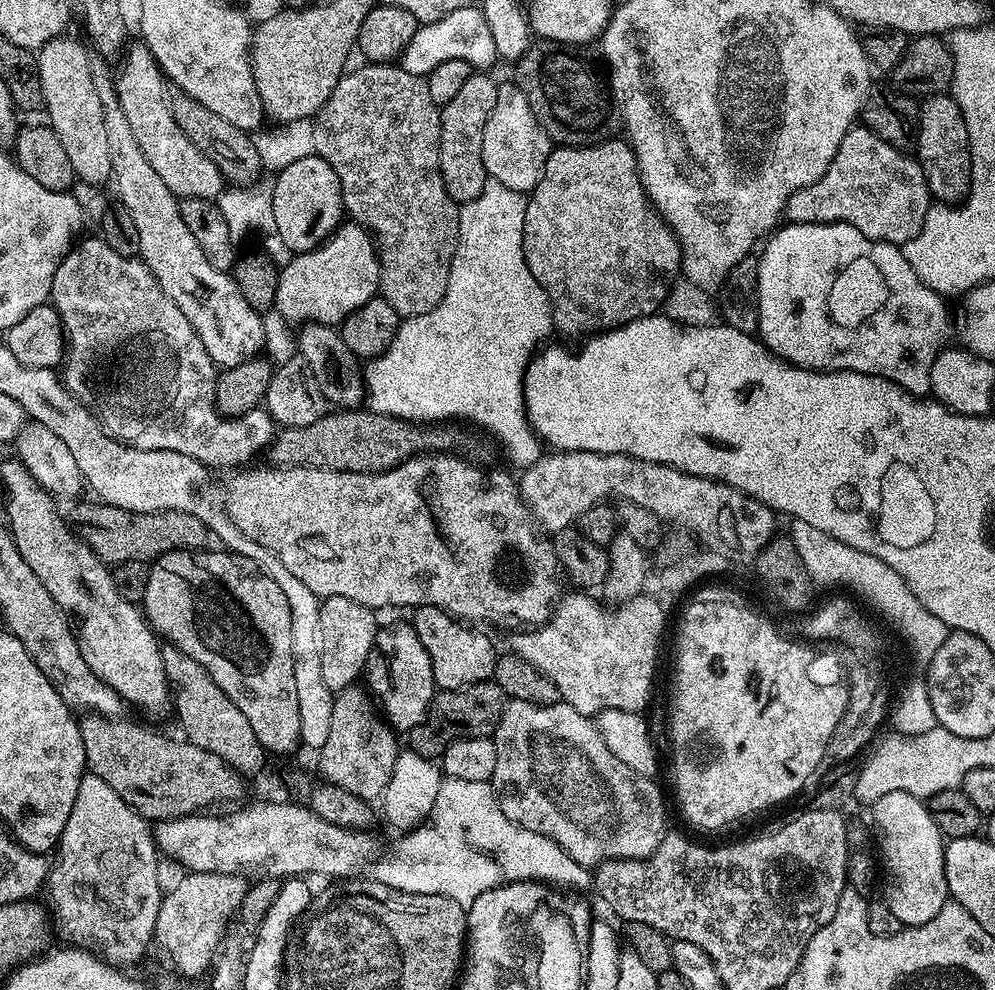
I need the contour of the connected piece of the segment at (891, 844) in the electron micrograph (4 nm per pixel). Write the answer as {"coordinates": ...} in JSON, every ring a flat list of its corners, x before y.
{"coordinates":[[895,792,894,794,886,794,882,798,878,798,874,805,876,811,876,828,880,831,880,852,884,855,884,864,882,860,882,884,884,880,884,895,882,901,888,907,894,917,898,918,904,926,909,928,917,928,919,924,930,922,930,918,934,918,934,914,938,914,938,910,942,910,944,904,949,903,950,897,948,894,948,883,946,882,946,870,944,869,944,850,946,847,945,837,940,835,938,826,934,822,929,805,925,803,921,797,911,796,905,792]]}

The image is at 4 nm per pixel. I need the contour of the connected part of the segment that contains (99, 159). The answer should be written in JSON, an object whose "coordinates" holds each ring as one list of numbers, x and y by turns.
{"coordinates":[[65,34,63,36,55,36,55,38,53,38,50,42,46,42,43,46,41,46,41,48,38,49,38,55,36,56,36,69,38,70,38,74,40,75,40,89,42,90,42,94,44,95,42,108,43,111,48,111,48,117,46,117,47,123,58,134,58,142,62,142,62,147,66,149,66,154,70,157,70,166,74,166,77,177,79,177,81,181,84,181,86,183,104,186,106,185,105,183,107,182,107,180,109,183,109,181,113,179,112,155,110,154,110,146,106,142,106,126,102,122,102,102,100,101,100,99,98,99,98,90,94,90,94,74,92,73,93,57,91,55,88,56,87,50,84,49,78,41,71,40,70,36,71,35,68,34]]}

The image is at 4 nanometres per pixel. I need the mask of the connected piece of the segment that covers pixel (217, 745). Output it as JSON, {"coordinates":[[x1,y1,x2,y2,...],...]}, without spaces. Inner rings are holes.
{"coordinates":[[169,643,161,647,160,653,171,691,174,693,174,712,176,708,176,716,184,727,183,735,191,743,220,758,241,776,260,776,266,768,266,753,258,742,254,729,250,727,250,722,246,722,246,714,242,714,242,710,238,710,238,706,230,702,230,698,215,684,214,678,194,658,188,657]]}

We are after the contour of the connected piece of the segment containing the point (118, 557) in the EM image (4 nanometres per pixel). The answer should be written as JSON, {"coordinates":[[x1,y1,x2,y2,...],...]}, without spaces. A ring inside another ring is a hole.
{"coordinates":[[103,502,80,503,73,503,73,508,66,512,68,526,81,540,85,540,99,560,109,566,128,564,131,560,152,562,170,551,195,549,196,539,199,538,200,532,202,533,199,518,191,516,188,512,134,514]]}

